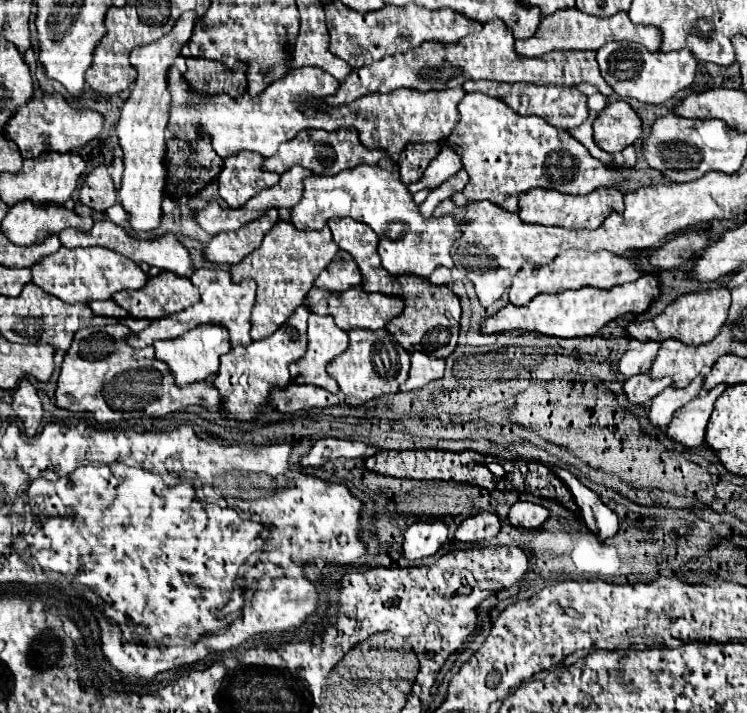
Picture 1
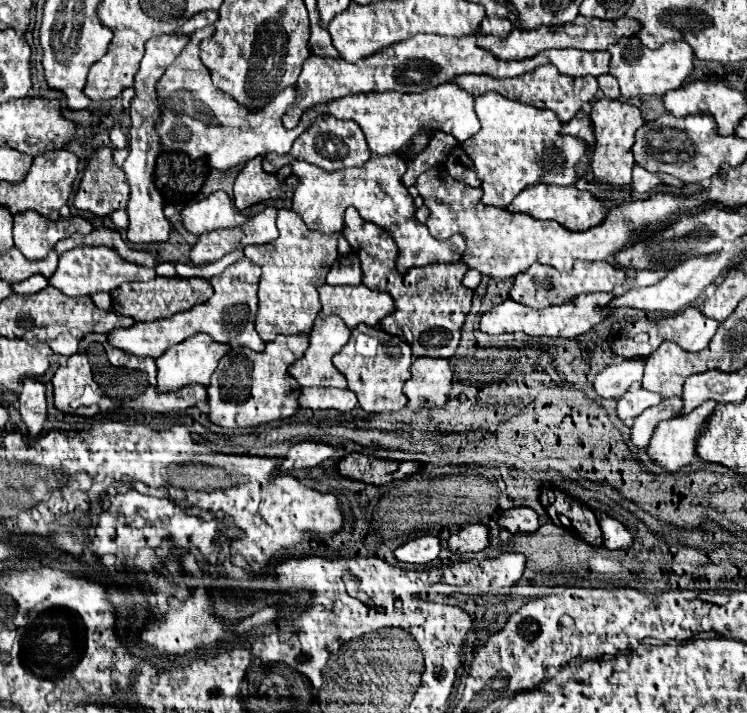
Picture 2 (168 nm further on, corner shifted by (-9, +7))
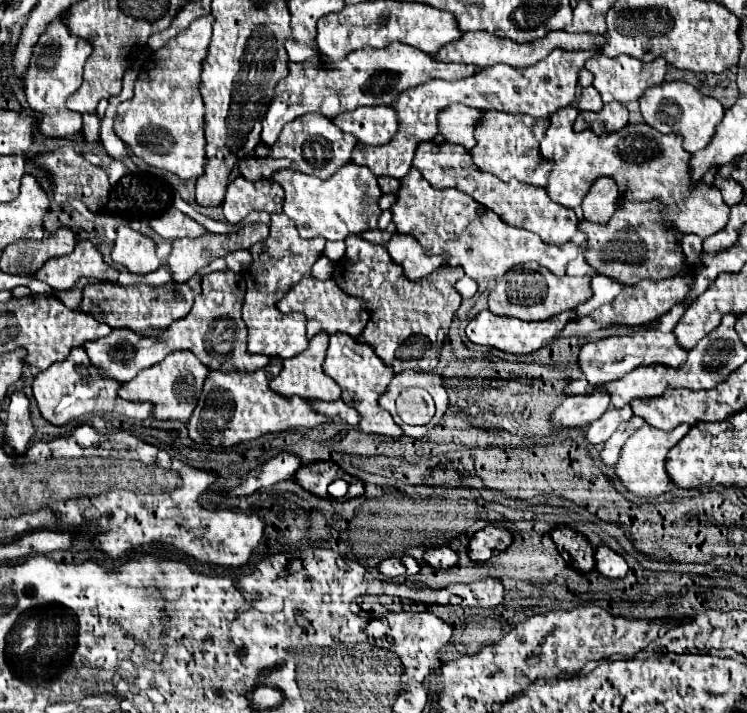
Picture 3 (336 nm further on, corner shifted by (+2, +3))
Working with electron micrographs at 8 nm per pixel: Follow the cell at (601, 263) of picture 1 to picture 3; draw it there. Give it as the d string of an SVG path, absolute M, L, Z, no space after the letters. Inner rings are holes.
M525 263L509 269L505 277L495 281L495 289L489 293L489 311L499 317L517 317L521 321L545 321L563 311L571 311L577 305L591 299L591 277L555 277L537 263Z

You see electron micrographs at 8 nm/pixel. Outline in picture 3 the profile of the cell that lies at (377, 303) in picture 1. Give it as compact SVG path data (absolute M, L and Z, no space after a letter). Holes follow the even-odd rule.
M315 277L301 279L297 285L289 289L289 293L281 301L277 301L277 309L281 313L293 313L293 311L303 313L307 317L307 337L309 339L321 331L329 335L347 333L351 337L359 337L369 321L369 313L363 309L361 301L345 295L337 287L337 283L333 283L333 279L327 279L327 281L319 281Z

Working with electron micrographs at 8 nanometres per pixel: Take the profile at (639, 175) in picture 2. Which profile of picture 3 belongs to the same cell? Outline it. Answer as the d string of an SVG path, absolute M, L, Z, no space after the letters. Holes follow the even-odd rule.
M621 203L609 223L599 225L581 219L577 227L587 237L587 247L583 251L587 263L599 275L613 277L621 285L637 285L643 279L661 281L675 277L681 271L681 235L673 229L665 229L657 203Z

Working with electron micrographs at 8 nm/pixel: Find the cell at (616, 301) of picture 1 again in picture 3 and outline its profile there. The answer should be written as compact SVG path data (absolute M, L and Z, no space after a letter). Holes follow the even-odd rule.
M481 311L475 319L469 321L465 333L467 333L467 339L475 345L495 347L495 349L511 353L511 355L527 355L527 353L533 353L533 351L541 349L543 343L553 341L557 337L557 331L561 331L561 327L565 327L565 323L571 317L573 317L573 311L561 313L561 315L541 323L541 321L521 321L521 319L499 319L489 311Z

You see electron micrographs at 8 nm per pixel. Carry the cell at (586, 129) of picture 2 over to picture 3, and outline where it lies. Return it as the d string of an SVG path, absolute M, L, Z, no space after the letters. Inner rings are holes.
M563 107L561 111L551 115L551 125L545 131L545 137L541 141L541 157L549 163L553 163L553 169L549 173L549 183L547 183L547 193L553 201L557 201L563 207L569 209L577 209L583 201L583 197L589 193L591 185L595 183L597 177L613 177L617 187L619 187L619 199L623 201L623 197L627 201L653 201L659 199L665 207L661 207L661 219L667 227L673 227L677 233L681 235L689 235L695 233L701 239L711 237L713 233L721 231L727 225L729 219L729 207L721 207L723 197L721 193L711 185L713 183L713 175L715 169L709 171L709 175L705 175L705 179L701 183L697 183L695 189L691 189L689 185L689 153L685 153L685 149L681 147L681 137L679 135L661 135L659 131L655 131L653 127L645 125L645 123L635 123L635 125L627 125L619 131L613 133L603 133L603 135L595 135L593 131L581 131L575 133L573 131L573 119L577 117L577 109L575 107Z

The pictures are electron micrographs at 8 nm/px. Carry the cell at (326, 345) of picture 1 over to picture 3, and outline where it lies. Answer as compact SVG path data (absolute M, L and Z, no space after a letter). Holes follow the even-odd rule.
M325 333L315 335L315 337L309 341L309 347L307 347L301 355L283 361L281 373L269 383L269 387L271 387L275 393L279 393L281 397L293 397L293 395L297 395L297 397L307 399L307 401L309 401L309 399L311 399L311 401L313 401L313 399L319 399L319 401L337 401L337 399L341 397L339 387L337 387L337 383L333 383L333 379L329 379L329 375L325 375L323 369L321 369L321 365L323 365L323 361L325 361L325 351L327 351L327 347L329 347L329 335L325 335Z

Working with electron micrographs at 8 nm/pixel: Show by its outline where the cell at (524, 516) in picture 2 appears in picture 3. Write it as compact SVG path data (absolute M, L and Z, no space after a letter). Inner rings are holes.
M487 525L469 539L469 557L475 563L489 563L489 559L505 551L511 541L513 537L509 531L495 525Z

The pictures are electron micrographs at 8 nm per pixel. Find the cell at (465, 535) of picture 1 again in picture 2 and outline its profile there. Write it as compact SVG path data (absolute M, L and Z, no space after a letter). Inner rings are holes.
M472 523L460 527L448 539L448 547L452 553L478 553L488 547L488 527L482 523Z

